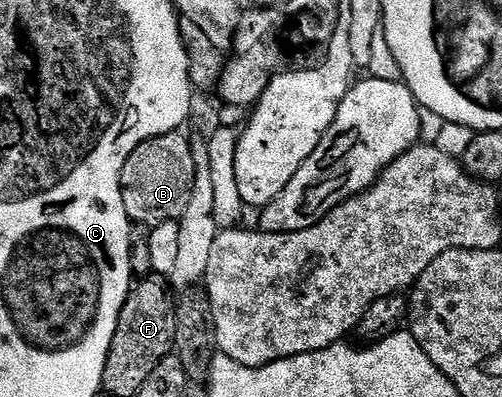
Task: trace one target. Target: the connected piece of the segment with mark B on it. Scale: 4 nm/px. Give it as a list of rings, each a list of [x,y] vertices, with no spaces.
[[[183,131],[166,133],[149,139],[129,155],[123,168],[121,189],[125,199],[125,211],[139,227],[154,227],[166,221],[179,221],[193,199],[195,163],[191,150],[192,138]]]

